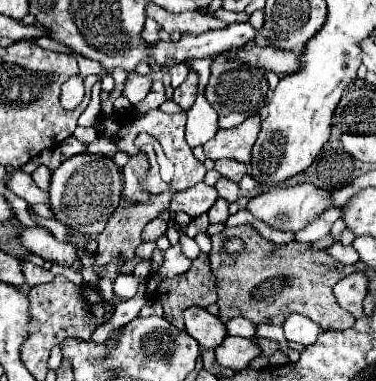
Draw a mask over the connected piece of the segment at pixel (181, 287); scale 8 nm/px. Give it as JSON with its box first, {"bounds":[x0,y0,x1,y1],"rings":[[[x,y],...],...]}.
{"bounds":[153,253,217,329],"rings":[[[201,253],[187,273],[173,279],[163,279],[157,285],[153,299],[163,305],[165,319],[169,323],[173,323],[177,329],[185,329],[181,313],[187,307],[207,309],[209,305],[217,303],[215,277],[209,269],[209,257]]]}

